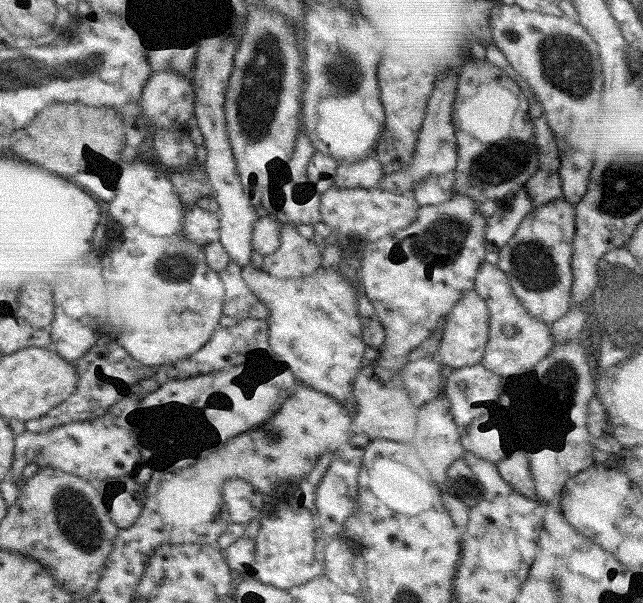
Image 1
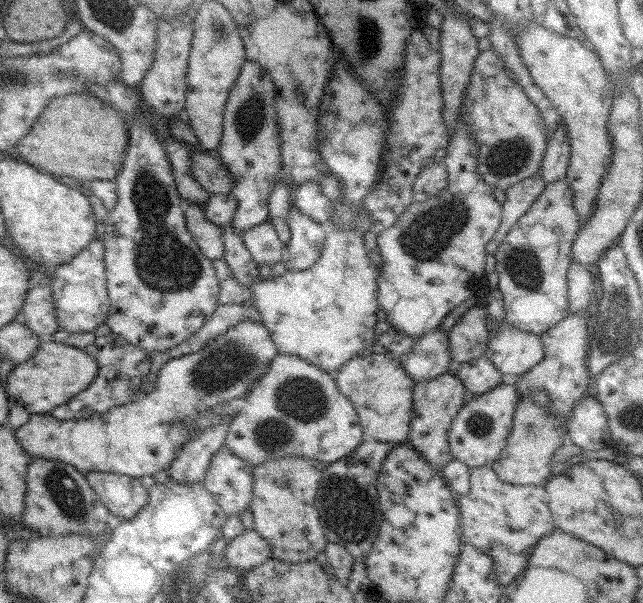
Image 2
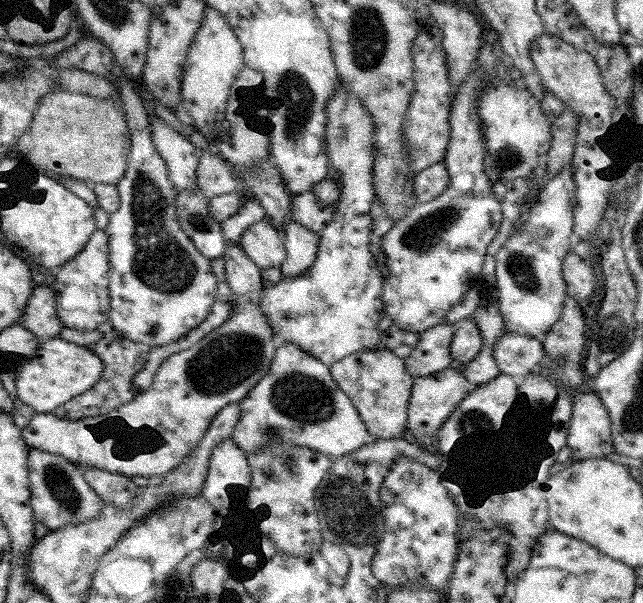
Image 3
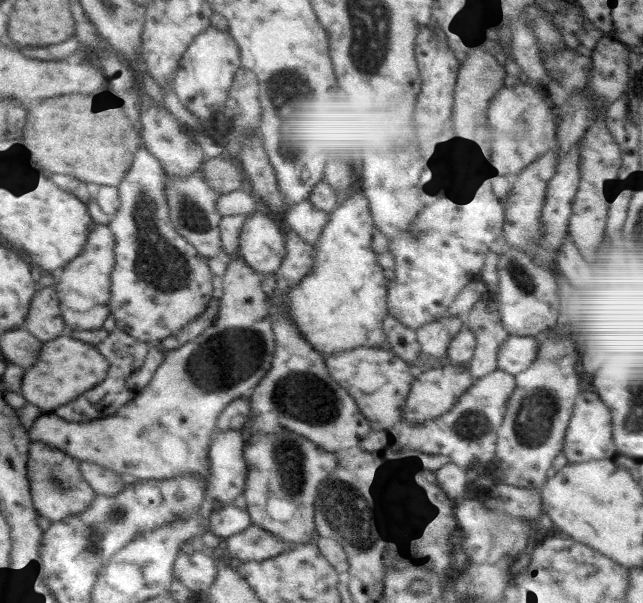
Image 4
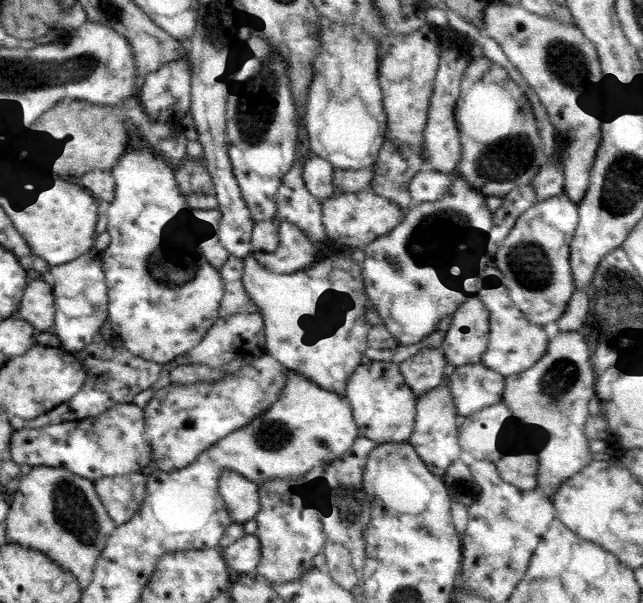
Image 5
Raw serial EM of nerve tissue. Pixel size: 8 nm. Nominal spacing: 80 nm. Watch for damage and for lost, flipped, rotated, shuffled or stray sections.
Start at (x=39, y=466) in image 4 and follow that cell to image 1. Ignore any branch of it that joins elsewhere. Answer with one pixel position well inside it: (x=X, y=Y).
(x=60, y=520)

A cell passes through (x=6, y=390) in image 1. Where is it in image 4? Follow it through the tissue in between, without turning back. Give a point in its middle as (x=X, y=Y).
(x=67, y=369)

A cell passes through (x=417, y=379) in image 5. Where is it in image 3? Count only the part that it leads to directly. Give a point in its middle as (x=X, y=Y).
(x=433, y=354)

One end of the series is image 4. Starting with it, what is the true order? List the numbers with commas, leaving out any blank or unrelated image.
4, 3, 2, 5, 1

